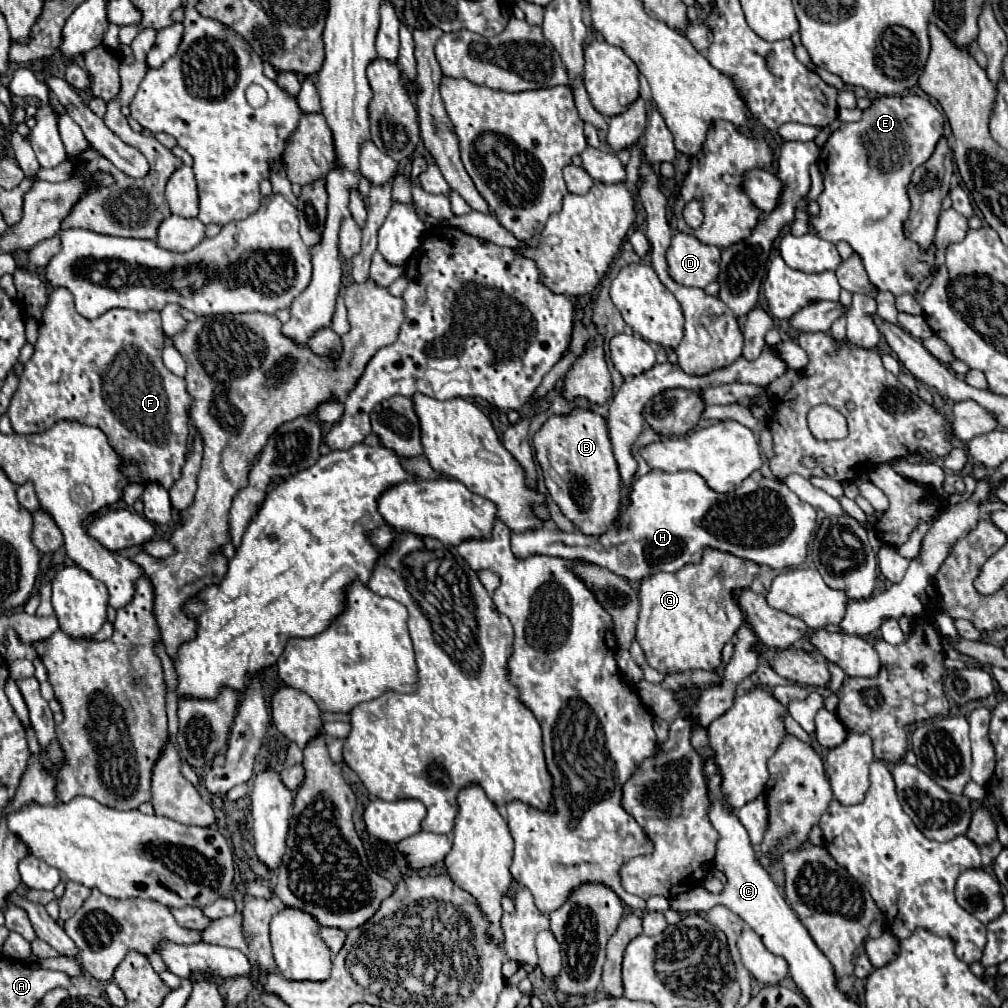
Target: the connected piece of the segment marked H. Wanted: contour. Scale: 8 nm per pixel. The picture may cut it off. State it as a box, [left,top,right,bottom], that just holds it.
[512,471,816,583]

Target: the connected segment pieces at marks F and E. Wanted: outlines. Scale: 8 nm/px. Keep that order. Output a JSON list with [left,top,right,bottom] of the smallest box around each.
[[8,289,192,489],[810,97,944,295]]

